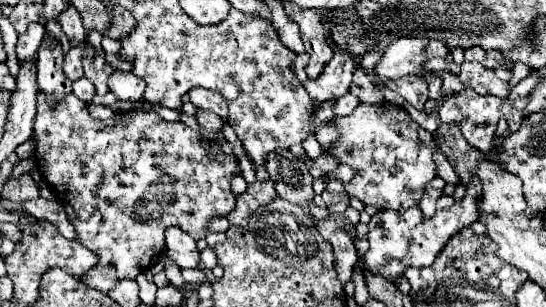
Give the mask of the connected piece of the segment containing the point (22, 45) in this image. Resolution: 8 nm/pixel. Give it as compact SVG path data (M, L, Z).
M29 26L29 32L19 36L17 58L21 64L23 62L35 62L35 54L37 54L37 48L43 40L43 34L45 34L43 26Z

